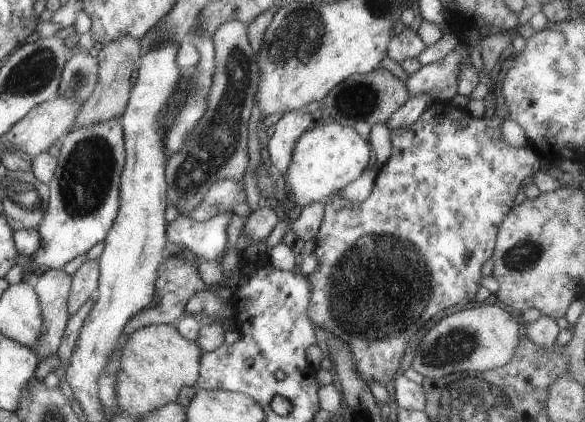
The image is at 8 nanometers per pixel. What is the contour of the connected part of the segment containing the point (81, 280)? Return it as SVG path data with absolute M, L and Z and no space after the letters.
M84 261L71 275L70 295L68 295L68 318L95 292L98 285L98 261Z

